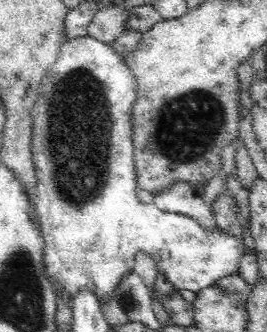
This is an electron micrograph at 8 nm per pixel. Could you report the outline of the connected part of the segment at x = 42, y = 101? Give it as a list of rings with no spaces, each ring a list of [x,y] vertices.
[[[89,34],[81,37],[75,37],[75,39],[67,40],[59,55],[57,55],[57,61],[50,66],[47,73],[44,75],[42,82],[40,83],[39,94],[36,99],[35,105],[32,107],[33,125],[31,125],[31,150],[33,150],[33,167],[35,170],[35,207],[37,208],[37,215],[39,216],[39,226],[42,238],[44,239],[44,266],[47,271],[47,276],[53,285],[53,288],[57,290],[57,283],[64,289],[69,297],[72,298],[81,291],[81,289],[88,289],[92,291],[96,298],[100,302],[100,307],[105,305],[105,299],[113,295],[115,287],[119,285],[119,281],[134,271],[135,255],[137,252],[148,253],[155,262],[159,273],[163,274],[169,283],[172,283],[177,290],[189,290],[197,293],[205,287],[211,287],[214,283],[217,283],[219,279],[228,275],[238,273],[238,262],[245,255],[247,250],[245,244],[243,244],[242,237],[235,237],[233,235],[226,234],[225,231],[219,228],[213,228],[207,230],[195,219],[171,212],[166,214],[161,211],[157,206],[151,203],[142,203],[138,197],[138,187],[136,185],[136,171],[133,157],[133,136],[132,136],[132,105],[136,98],[137,82],[133,72],[129,69],[129,65],[125,64],[125,59],[119,58],[111,45],[101,43],[101,40],[91,37]]]

